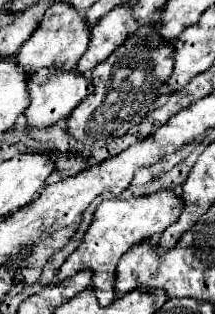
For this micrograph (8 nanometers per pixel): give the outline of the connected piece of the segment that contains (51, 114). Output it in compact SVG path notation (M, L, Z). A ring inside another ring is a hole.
M41 68L41 70L33 72L27 80L27 86L31 92L31 104L25 110L25 116L27 116L27 124L35 126L35 128L47 128L47 126L67 118L73 112L73 108L93 90L91 80L87 80L81 72L77 72L77 70L63 72L57 68Z

